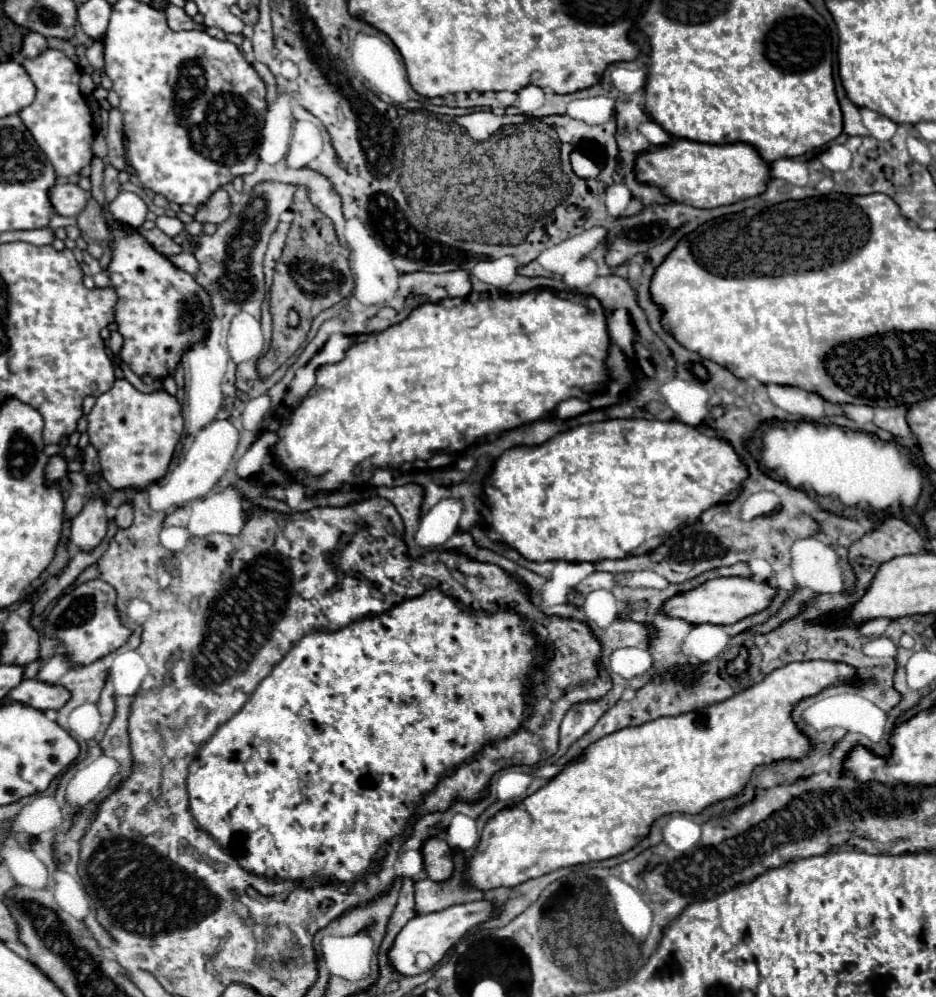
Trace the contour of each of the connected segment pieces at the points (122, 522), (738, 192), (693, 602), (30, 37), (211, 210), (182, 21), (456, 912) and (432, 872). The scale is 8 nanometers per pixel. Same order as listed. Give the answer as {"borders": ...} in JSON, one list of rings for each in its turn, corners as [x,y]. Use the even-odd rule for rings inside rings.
{"borders":[[[[130,504],[120,506],[118,512],[116,512],[114,522],[116,522],[116,526],[122,528],[122,530],[124,530],[124,528],[130,528],[130,526],[132,526],[132,506],[130,506]]],[[[672,140],[666,146],[652,148],[652,152],[648,150],[648,154],[640,154],[640,162],[636,162],[636,174],[642,182],[662,188],[672,200],[694,206],[694,208],[704,208],[704,210],[736,204],[740,200],[764,194],[768,182],[772,180],[770,164],[764,162],[758,150],[746,142],[718,146],[718,144],[700,144],[700,142],[688,142],[688,140]]],[[[714,578],[692,592],[682,592],[682,594],[670,598],[664,604],[662,612],[666,616],[682,618],[692,624],[704,624],[704,622],[736,624],[752,614],[764,612],[772,604],[776,594],[778,594],[778,588],[770,586],[768,582],[754,582],[752,578]]],[[[28,32],[26,38],[24,38],[24,44],[22,44],[22,56],[34,58],[34,56],[42,54],[44,50],[48,50],[46,38],[42,34],[38,34],[38,32]]],[[[220,188],[220,190],[216,190],[216,194],[212,194],[212,198],[206,202],[206,206],[198,210],[196,220],[222,224],[228,220],[228,216],[230,216],[230,198],[228,198],[226,190]]],[[[168,4],[166,14],[168,14],[168,26],[172,30],[192,30],[194,28],[194,20],[184,12],[184,8]]],[[[478,900],[478,902],[456,904],[456,906],[450,906],[450,908],[446,908],[446,910],[440,910],[440,912],[416,916],[416,918],[412,918],[412,920],[402,928],[402,932],[396,936],[394,946],[392,946],[390,954],[388,954],[388,960],[390,960],[390,964],[392,964],[398,972],[402,972],[402,974],[406,974],[406,976],[414,976],[414,974],[428,972],[428,970],[432,970],[432,968],[446,956],[446,952],[448,952],[456,942],[462,940],[462,936],[464,936],[470,928],[474,928],[474,926],[478,926],[478,924],[490,920],[492,916],[494,916],[494,902],[490,902],[490,900]]],[[[430,838],[424,848],[424,870],[430,880],[434,882],[446,882],[454,874],[454,860],[452,860],[452,850],[442,838]]]]}

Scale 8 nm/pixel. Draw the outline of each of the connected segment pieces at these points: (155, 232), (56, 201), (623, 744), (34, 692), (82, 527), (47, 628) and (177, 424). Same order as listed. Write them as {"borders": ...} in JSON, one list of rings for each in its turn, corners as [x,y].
{"borders":[[[[152,228],[152,230],[138,230],[138,232],[142,232],[154,246],[156,246],[156,250],[160,250],[164,256],[174,256],[174,254],[180,254],[180,252],[184,252],[184,248],[178,244],[178,242],[174,242],[170,236],[166,236],[162,230],[158,230],[158,228]]],[[[56,184],[52,188],[52,206],[60,216],[78,216],[86,208],[88,196],[78,184]]],[[[792,662],[724,702],[608,734],[608,738],[602,738],[596,746],[588,746],[582,758],[566,766],[550,784],[488,820],[476,854],[466,864],[466,878],[470,878],[472,886],[490,890],[498,886],[518,886],[528,878],[538,878],[558,868],[614,858],[632,850],[650,834],[652,824],[666,814],[700,814],[710,804],[736,798],[750,782],[756,766],[768,766],[778,760],[802,760],[812,750],[810,738],[804,736],[792,720],[794,706],[830,686],[862,686],[864,680],[856,680],[856,676],[856,668],[844,662]]],[[[24,680],[10,690],[6,702],[24,702],[38,710],[60,710],[72,698],[70,690],[60,684],[48,684],[42,680]]],[[[90,498],[82,512],[72,520],[72,536],[70,542],[74,548],[82,552],[92,552],[106,536],[108,520],[104,512],[104,504],[98,498]]],[[[90,580],[68,590],[54,604],[52,612],[44,622],[44,634],[58,638],[66,648],[66,656],[74,664],[84,666],[124,646],[132,636],[132,630],[120,620],[120,614],[116,610],[116,590],[102,580]]],[[[116,380],[108,392],[100,394],[88,416],[90,444],[98,452],[102,478],[114,490],[144,490],[158,482],[168,470],[182,428],[182,410],[174,396],[164,390],[152,394],[138,392],[128,380]]]]}

